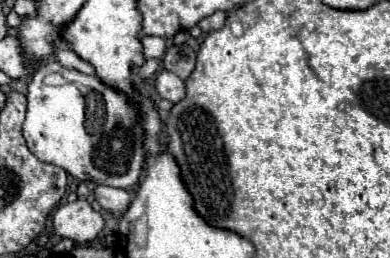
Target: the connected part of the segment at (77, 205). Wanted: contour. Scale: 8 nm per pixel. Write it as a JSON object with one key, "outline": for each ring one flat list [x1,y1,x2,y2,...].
{"outline":[[78,184,78,200,72,204,62,204,52,214,54,232,60,238,70,238,72,242,90,242,98,236,104,226,104,218,100,212,94,212,88,204,88,184]]}

